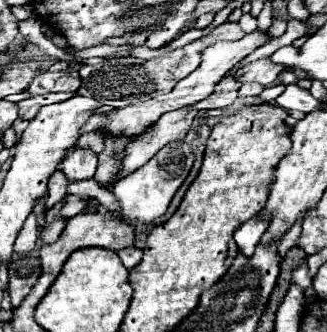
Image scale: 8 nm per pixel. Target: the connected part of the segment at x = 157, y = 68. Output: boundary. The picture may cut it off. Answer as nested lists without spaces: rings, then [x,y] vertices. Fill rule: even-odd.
[[[224,22],[220,24],[212,34],[194,40],[192,44],[174,50],[162,58],[152,58],[152,60],[140,60],[140,58],[114,58],[114,60],[106,60],[102,64],[96,66],[82,66],[82,86],[78,88],[76,94],[82,96],[92,96],[98,100],[120,100],[120,98],[152,98],[152,96],[160,96],[170,92],[182,78],[186,78],[194,68],[198,68],[200,64],[200,50],[206,48],[212,42],[218,40],[238,40],[242,38],[244,32],[240,30],[240,26],[236,22]]]

